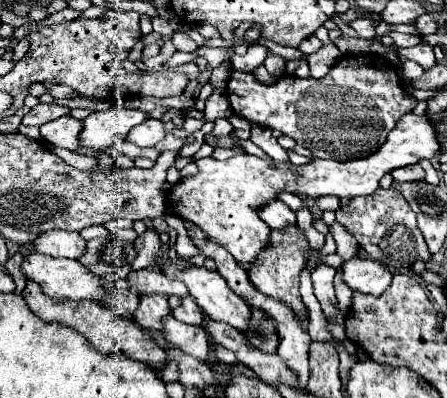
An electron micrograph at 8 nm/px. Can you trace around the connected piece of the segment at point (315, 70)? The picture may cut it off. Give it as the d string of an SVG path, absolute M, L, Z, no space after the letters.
M323 25L318 28L315 35L324 43L324 46L318 52L308 56L308 64L310 64L310 76L322 78L328 74L328 70L338 62L338 58L342 54L331 40L325 40L325 27Z

